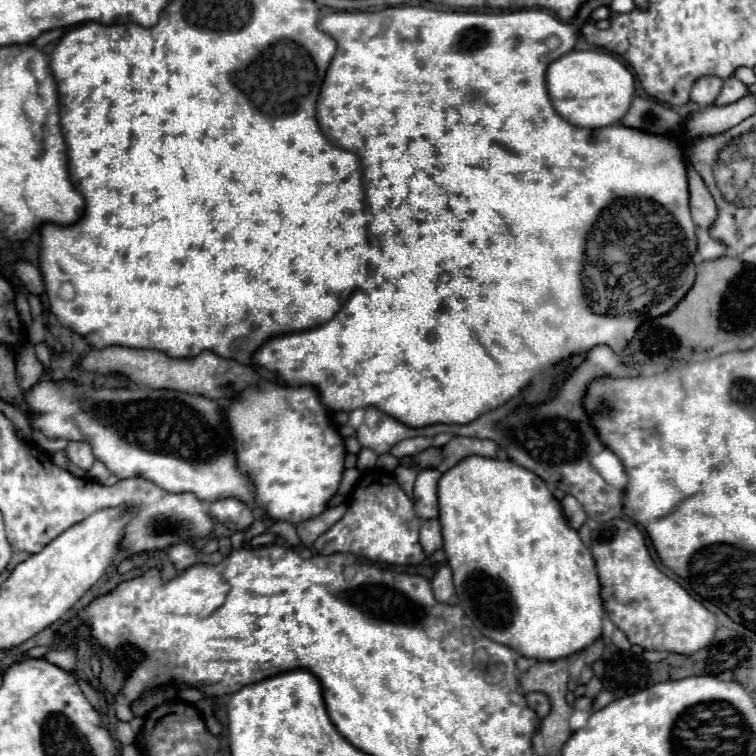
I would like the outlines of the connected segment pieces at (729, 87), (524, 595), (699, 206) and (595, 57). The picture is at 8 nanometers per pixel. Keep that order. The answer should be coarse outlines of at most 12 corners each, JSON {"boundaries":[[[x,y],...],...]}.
{"boundaries":[[[737,77],[723,83],[717,105],[729,105],[749,95],[749,87]],[[467,457],[443,549],[485,637],[557,661],[601,637],[593,555],[545,481]],[[689,165],[691,215],[697,227],[709,231],[717,205],[703,179]],[[607,51],[547,69],[555,111],[577,127],[619,123],[635,77]]]}

